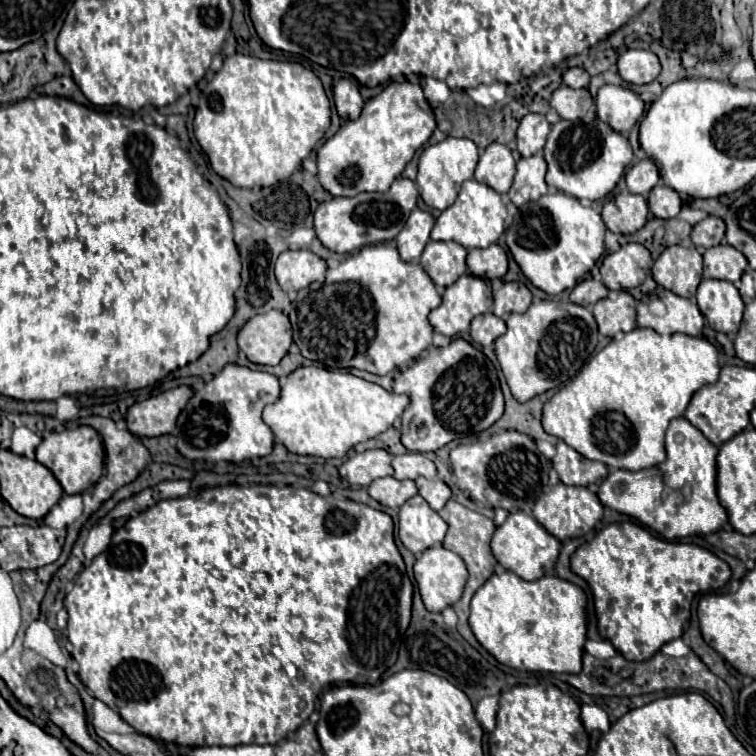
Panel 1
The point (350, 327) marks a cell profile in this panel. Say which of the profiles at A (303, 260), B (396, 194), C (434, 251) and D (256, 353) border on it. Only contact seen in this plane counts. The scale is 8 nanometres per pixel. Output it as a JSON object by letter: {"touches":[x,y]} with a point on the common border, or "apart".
{"A":{"touches":[314,281]},"B":{"touches":[370,245]},"C":{"touches":[429,276]},"D":{"touches":[291,328]}}

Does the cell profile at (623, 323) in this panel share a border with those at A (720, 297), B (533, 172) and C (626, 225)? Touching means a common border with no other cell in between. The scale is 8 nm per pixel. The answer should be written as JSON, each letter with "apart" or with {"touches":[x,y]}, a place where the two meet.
{"A":"apart","B":"apart","C":"apart"}

